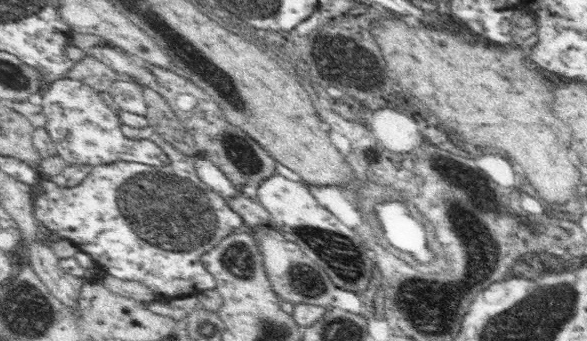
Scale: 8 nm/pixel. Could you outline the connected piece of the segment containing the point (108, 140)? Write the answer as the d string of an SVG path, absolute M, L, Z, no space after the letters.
M66 76L49 84L49 88L42 93L43 112L46 117L44 128L50 133L54 141L57 154L66 161L66 165L90 165L110 164L123 160L124 162L138 162L152 167L161 167L170 164L168 155L152 140L132 140L122 133L121 120L116 112L113 112L100 98L100 93L94 88L84 84L80 80Z

